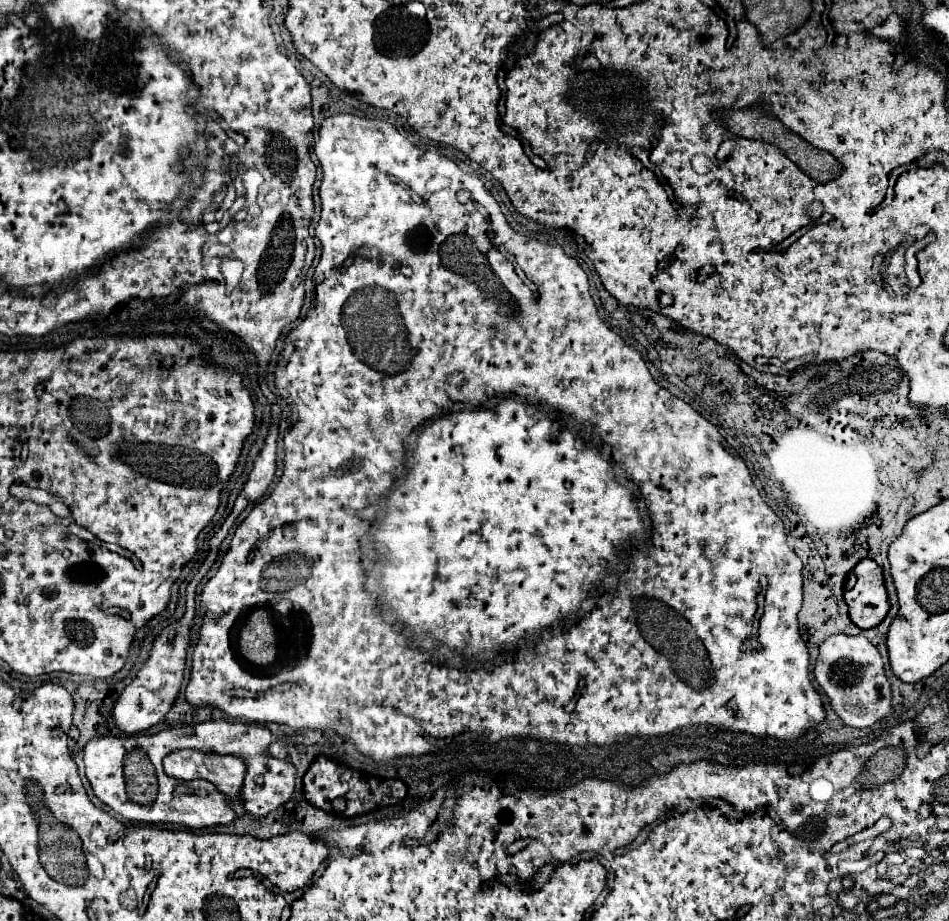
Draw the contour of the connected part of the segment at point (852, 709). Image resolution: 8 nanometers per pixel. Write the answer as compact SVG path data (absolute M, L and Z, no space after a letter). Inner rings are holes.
M830 635L826 641L820 643L818 651L820 653L816 659L814 677L816 677L818 685L822 687L822 691L826 693L826 697L830 699L830 707L846 725L860 727L860 729L870 727L890 711L892 693L890 693L890 683L884 675L884 663L882 663L878 649L866 637L862 637L862 635Z

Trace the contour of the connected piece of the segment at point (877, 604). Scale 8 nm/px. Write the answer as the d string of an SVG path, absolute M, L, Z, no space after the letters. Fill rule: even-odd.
M862 559L854 567L856 583L852 589L844 591L844 601L848 605L848 615L860 629L872 629L886 617L890 605L884 587L882 567L872 559Z

